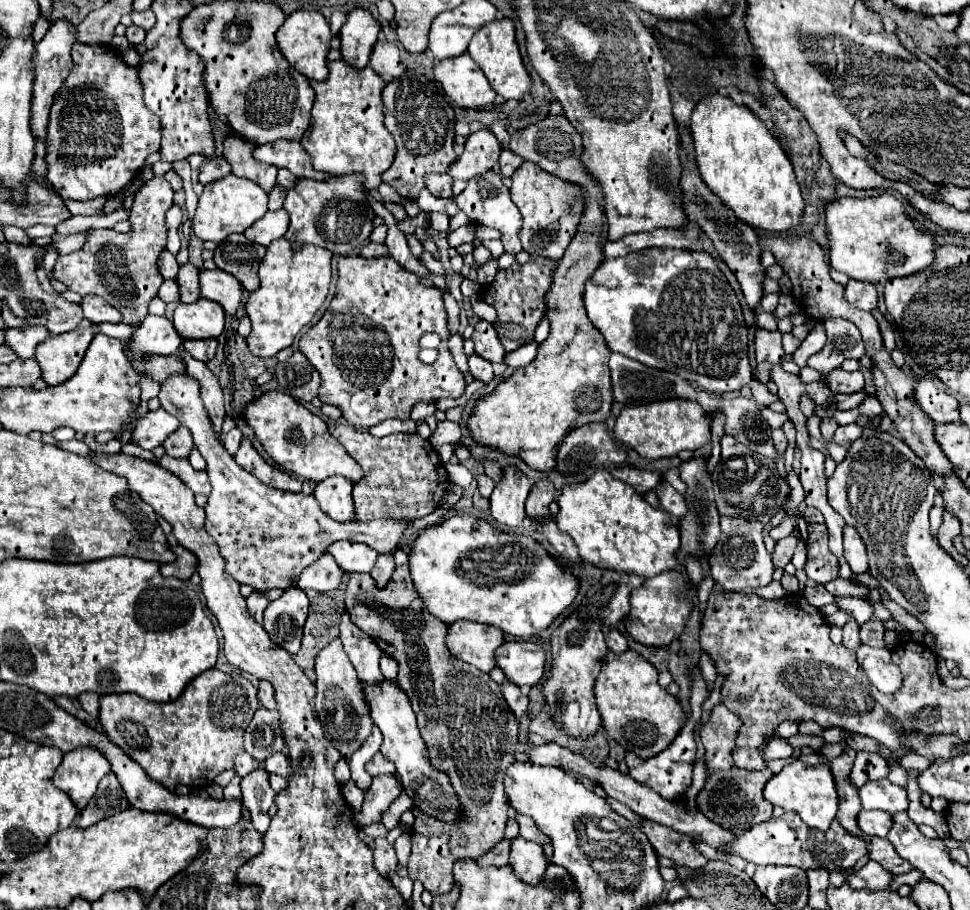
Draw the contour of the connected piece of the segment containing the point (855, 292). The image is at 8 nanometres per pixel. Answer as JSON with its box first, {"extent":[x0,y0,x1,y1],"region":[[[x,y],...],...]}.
{"extent":[845,280,877,310],"region":[[[849,280],[845,286],[845,300],[859,310],[873,310],[877,308],[877,290],[871,282]]]}

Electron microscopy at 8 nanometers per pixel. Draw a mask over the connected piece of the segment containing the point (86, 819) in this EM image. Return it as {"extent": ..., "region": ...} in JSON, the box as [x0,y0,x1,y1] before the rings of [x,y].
{"extent":[77,772,129,828],"region":[[[109,772],[97,786],[97,792],[89,800],[89,804],[79,814],[77,826],[89,828],[91,824],[97,824],[99,820],[105,820],[113,814],[119,814],[121,810],[129,808],[127,796],[113,772]]]}

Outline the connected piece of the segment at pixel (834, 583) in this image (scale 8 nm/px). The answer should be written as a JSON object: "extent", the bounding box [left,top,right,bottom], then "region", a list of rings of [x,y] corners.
{"extent":[825,578,869,598],"region":[[[841,578],[827,582],[827,584],[825,584],[825,590],[827,590],[829,594],[833,594],[833,596],[859,596],[859,598],[863,598],[863,596],[869,592],[869,590],[863,588],[863,586],[859,586],[859,588],[855,590],[855,584],[851,584],[851,582],[847,582],[847,580],[841,580]]]}

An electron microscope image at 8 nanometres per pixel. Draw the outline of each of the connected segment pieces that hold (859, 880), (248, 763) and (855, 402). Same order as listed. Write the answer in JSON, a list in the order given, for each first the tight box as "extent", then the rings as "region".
[{"extent":[847,860,893,890],"region":[[[869,860],[861,870],[847,876],[847,884],[853,886],[855,890],[859,890],[859,888],[885,890],[891,880],[893,880],[893,876],[887,874],[887,870],[883,870],[875,860]]]},{"extent":[233,752,259,778],"region":[[[241,752],[241,754],[235,756],[235,766],[233,766],[233,770],[235,770],[237,776],[241,776],[241,778],[247,776],[251,770],[255,770],[255,766],[259,766],[259,762],[255,762],[255,758],[251,758],[251,754]]]},{"extent":[835,390,865,410],"region":[[[865,390],[857,392],[857,394],[837,394],[835,396],[835,408],[837,410],[849,410],[849,408],[855,408],[863,402],[865,398]]]}]

